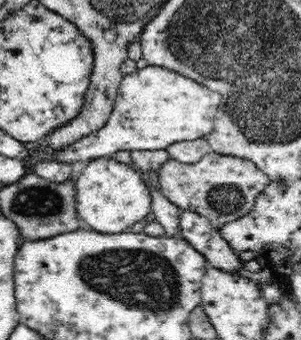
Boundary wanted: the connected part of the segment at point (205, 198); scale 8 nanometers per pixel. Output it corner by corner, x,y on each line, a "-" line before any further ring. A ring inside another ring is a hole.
213,151
207,153
201,161
193,164
169,159
164,165
161,165
158,177
161,185
160,190
165,198
177,205
180,210
193,211
193,214
198,214
201,218
207,219
217,231
230,222
236,222
237,219
247,216
256,204
257,195
260,195
265,187
270,184
270,179
252,161

